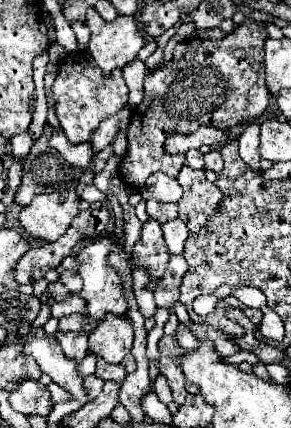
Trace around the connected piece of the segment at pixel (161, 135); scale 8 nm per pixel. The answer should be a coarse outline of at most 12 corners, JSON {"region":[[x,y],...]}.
{"region":[[264,25],[186,39],[144,79],[120,177],[140,189],[184,155],[168,133],[260,117]]}

